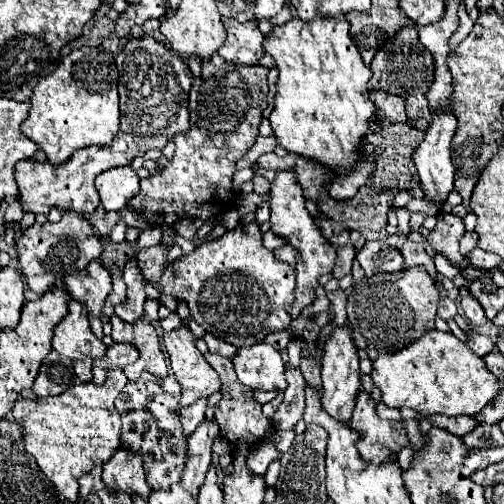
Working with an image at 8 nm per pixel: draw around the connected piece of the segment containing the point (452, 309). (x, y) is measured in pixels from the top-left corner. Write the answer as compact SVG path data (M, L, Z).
M443 296L441 302L439 302L439 312L437 312L437 316L443 318L443 320L451 320L451 318L455 318L455 314L457 314L457 306L453 304L451 298Z

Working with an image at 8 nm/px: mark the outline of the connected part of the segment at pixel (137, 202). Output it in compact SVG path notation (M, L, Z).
M213 54L209 62L201 64L201 74L193 80L191 94L189 94L189 114L191 114L191 130L187 134L175 134L175 156L171 158L169 166L163 172L141 180L141 192L129 200L129 208L139 212L147 218L149 224L157 226L173 226L179 220L209 220L223 210L231 208L229 202L233 196L233 174L237 160L247 154L247 150L255 144L259 136L259 124L263 118L263 110L267 108L267 74L269 68L265 66L243 66L223 60L219 54Z

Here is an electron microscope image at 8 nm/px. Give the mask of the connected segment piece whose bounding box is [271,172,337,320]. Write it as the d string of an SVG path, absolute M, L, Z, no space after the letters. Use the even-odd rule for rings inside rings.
M277 172L277 180L271 184L271 232L283 238L289 246L293 246L299 252L299 260L295 264L295 302L293 306L289 306L289 316L295 320L307 306L313 304L315 288L319 286L319 276L333 272L337 254L329 240L321 234L319 226L313 222L311 214L307 212L301 186L297 186L293 172Z

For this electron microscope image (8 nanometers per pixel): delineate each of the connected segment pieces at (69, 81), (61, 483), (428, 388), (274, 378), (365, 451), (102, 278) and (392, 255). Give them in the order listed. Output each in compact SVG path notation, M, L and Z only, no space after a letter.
M81 46L79 50L73 50L67 58L63 58L63 62L53 74L37 82L31 94L31 110L21 124L21 132L39 144L39 148L47 154L47 162L63 164L79 148L87 148L93 144L105 146L113 142L115 134L119 132L119 94L117 76L111 76L111 72L115 74L115 60L109 50Z
M111 368L101 386L97 386L93 382L85 382L85 384L73 386L57 396L35 398L35 400L19 398L11 410L13 420L23 428L25 450L29 454L33 454L39 468L43 470L43 474L47 474L47 478L53 482L57 492L71 502L77 502L77 498L79 498L79 478L83 474L87 474L93 466L103 466L117 452L117 448L121 444L121 436L119 436L121 434L121 420L119 420L119 414L113 406L113 400L127 382L129 380L121 368Z
M427 330L417 342L411 342L395 354L383 354L373 362L373 382L383 392L383 404L391 408L413 408L423 416L475 416L499 392L497 378L487 370L465 342L451 332Z
M257 342L253 346L239 348L233 356L233 368L241 384L253 390L285 390L287 382L283 378L283 360L279 352L265 344Z
M359 390L353 418L349 422L351 428L361 432L361 440L357 442L357 450L361 458L373 464L395 462L397 454L409 444L407 432L401 422L395 420L381 420L375 412L377 402L371 398L371 392Z
M89 262L85 270L77 274L69 274L69 278L63 278L63 284L67 292L79 300L85 302L85 308L89 312L91 330L97 338L103 338L103 322L101 322L101 308L111 292L111 274L101 262Z
M365 242L365 246L357 252L357 262L367 276L377 272L399 272L405 268L401 252L385 242Z

